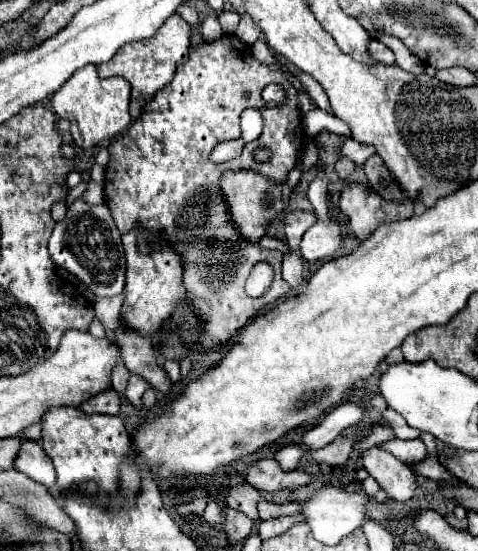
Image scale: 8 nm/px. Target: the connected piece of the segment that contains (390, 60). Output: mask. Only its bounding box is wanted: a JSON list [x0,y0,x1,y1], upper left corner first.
[368,39,394,65]

